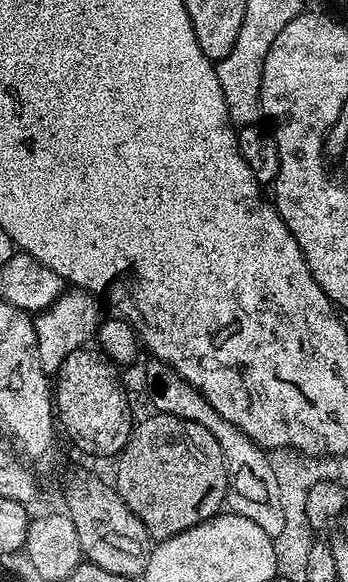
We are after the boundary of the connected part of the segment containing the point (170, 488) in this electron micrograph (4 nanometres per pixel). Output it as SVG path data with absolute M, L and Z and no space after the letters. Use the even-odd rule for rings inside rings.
M166 412L152 415L134 423L127 446L116 457L115 487L150 537L160 542L218 515L227 504L229 475L223 450L207 426Z

